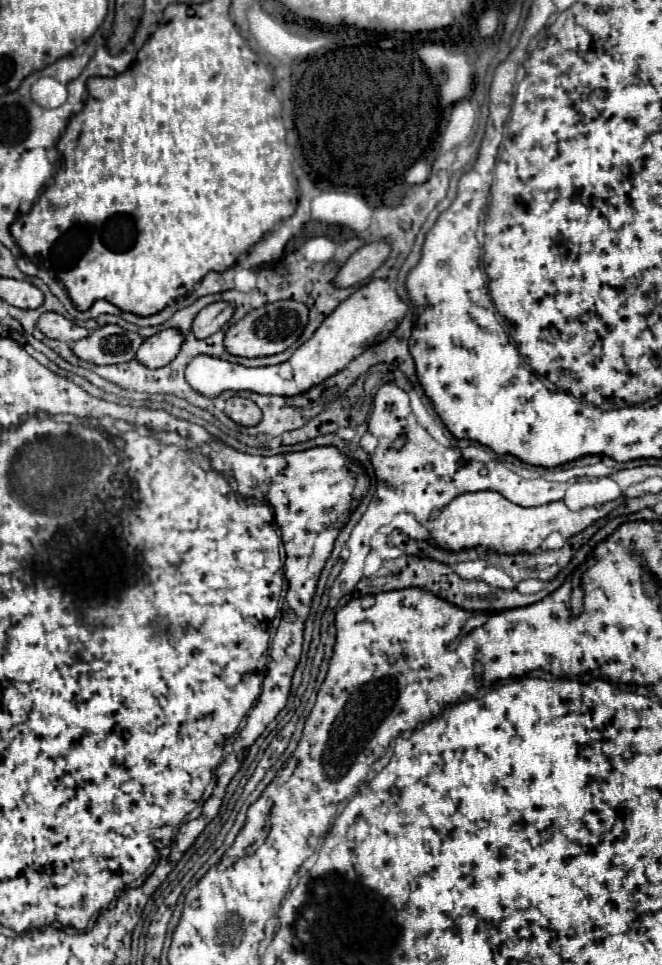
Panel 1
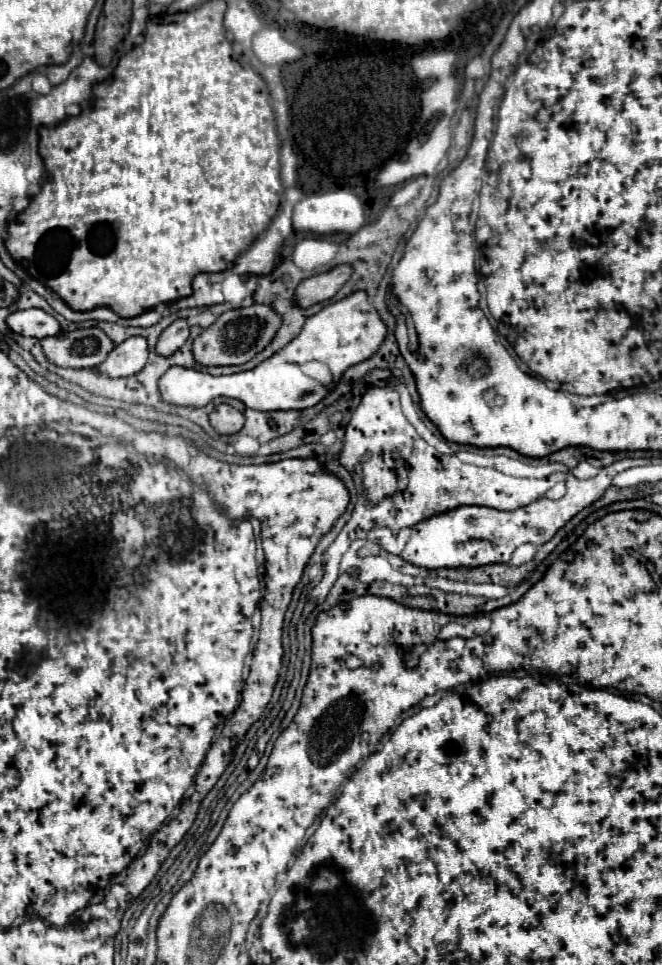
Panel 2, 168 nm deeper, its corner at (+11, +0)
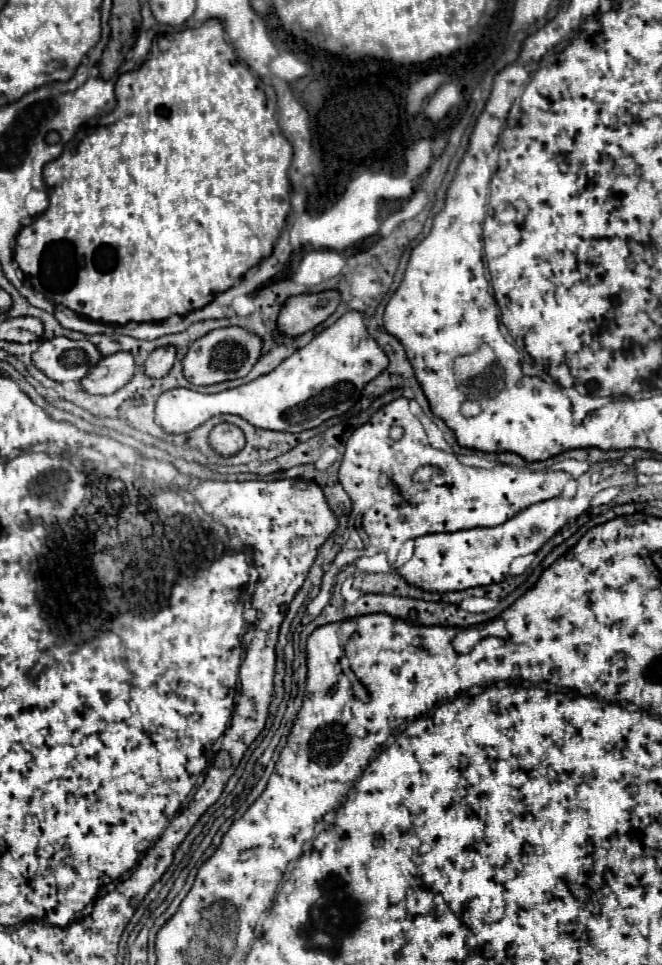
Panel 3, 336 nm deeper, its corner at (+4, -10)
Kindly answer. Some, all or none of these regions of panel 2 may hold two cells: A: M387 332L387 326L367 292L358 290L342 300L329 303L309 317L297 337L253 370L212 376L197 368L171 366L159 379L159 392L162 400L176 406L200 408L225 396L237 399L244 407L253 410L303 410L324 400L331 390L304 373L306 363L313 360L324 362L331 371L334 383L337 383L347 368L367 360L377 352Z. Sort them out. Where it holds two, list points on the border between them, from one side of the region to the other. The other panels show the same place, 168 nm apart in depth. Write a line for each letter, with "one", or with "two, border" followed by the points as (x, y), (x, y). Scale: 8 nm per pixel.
A: one

